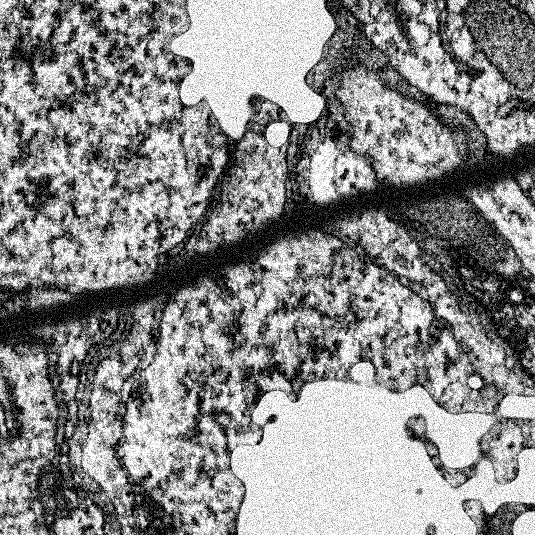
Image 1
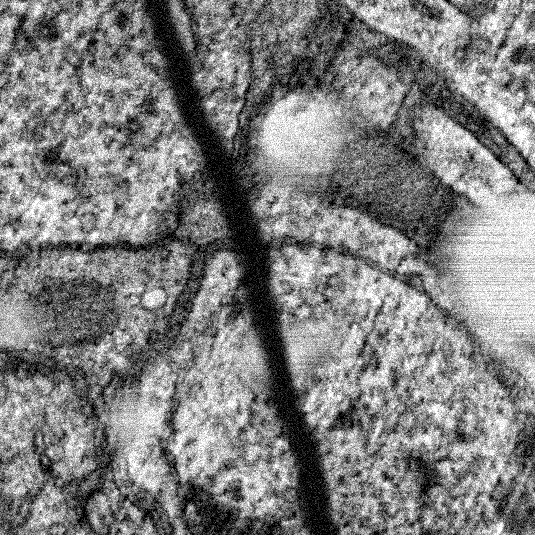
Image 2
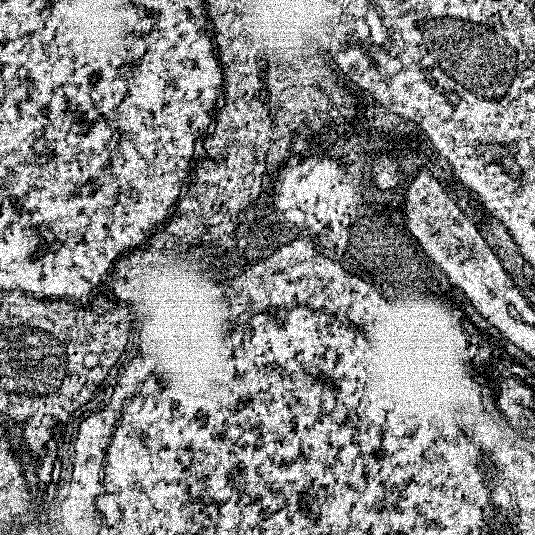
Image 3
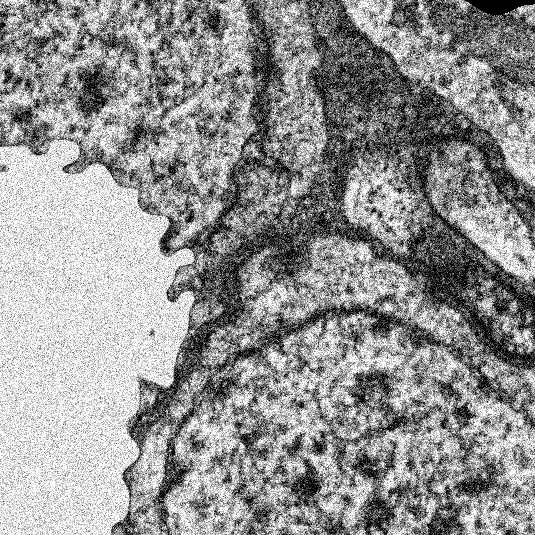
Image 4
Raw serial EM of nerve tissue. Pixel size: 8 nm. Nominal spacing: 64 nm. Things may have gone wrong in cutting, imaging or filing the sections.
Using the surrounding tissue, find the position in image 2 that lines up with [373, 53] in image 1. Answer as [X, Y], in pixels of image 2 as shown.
[339, 9]

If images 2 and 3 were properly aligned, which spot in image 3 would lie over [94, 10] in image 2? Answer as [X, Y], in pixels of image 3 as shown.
[69, 67]

